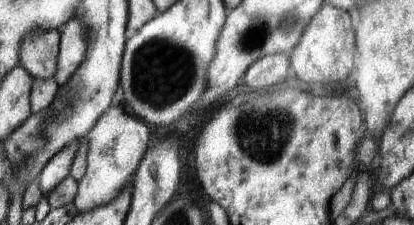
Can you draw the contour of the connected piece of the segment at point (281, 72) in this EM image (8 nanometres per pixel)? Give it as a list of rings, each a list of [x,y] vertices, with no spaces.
[[[284,53],[266,55],[255,60],[244,73],[245,83],[261,91],[274,88],[291,75],[289,57]]]

